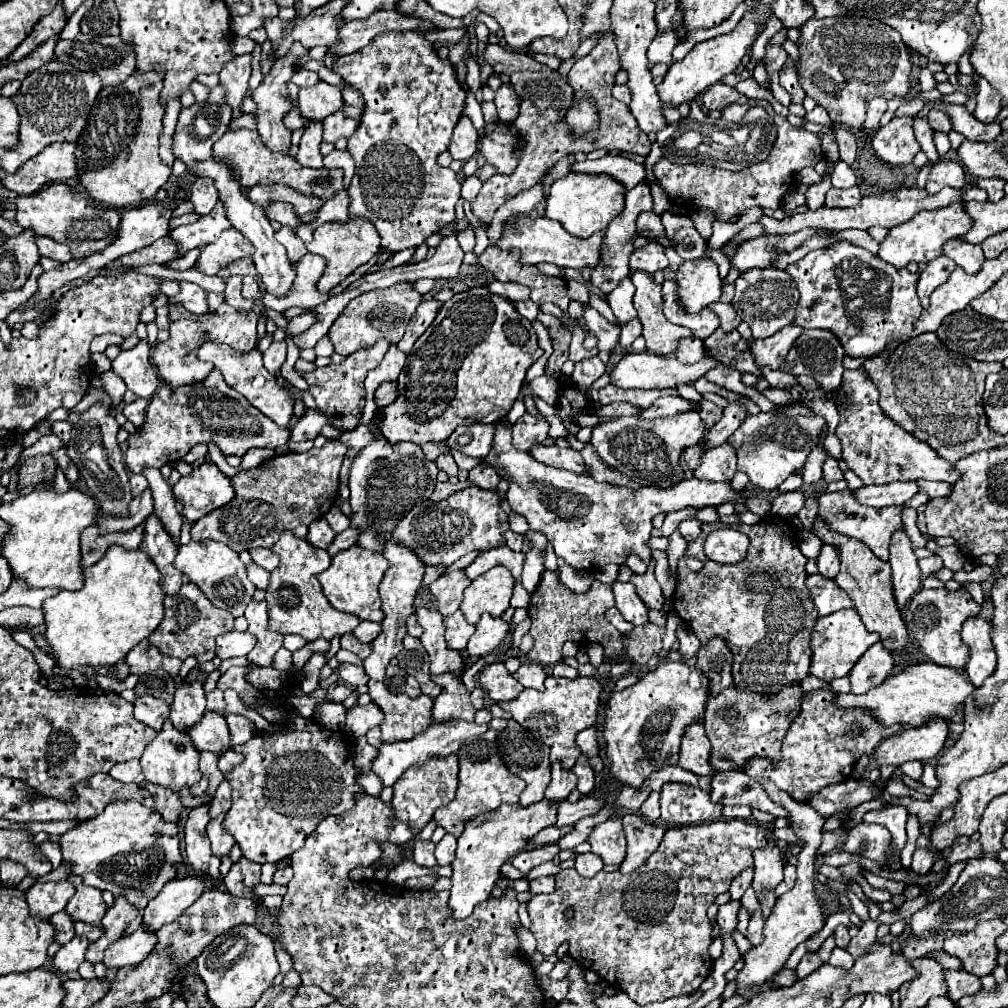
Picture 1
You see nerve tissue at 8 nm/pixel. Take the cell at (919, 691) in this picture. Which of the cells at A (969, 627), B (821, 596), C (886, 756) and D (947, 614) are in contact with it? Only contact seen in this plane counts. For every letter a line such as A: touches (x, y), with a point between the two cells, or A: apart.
A: touches (968, 678)
B: apart
C: touches (927, 723)
D: touches (946, 665)

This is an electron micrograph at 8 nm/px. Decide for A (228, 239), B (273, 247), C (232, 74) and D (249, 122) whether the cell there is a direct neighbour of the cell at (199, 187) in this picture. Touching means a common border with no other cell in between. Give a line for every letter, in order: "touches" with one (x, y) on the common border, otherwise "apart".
A: apart
B: touches (214, 183)
C: apart
D: apart

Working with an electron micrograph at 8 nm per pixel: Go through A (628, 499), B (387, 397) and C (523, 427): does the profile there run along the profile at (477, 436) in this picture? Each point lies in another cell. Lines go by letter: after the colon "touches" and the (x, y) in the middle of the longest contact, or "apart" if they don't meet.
A: touches (490, 447)
B: apart
C: apart

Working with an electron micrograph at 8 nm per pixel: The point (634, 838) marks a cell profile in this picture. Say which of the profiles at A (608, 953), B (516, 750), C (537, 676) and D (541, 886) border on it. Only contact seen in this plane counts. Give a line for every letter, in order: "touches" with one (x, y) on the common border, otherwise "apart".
A: touches (646, 860)
B: apart
C: apart
D: apart

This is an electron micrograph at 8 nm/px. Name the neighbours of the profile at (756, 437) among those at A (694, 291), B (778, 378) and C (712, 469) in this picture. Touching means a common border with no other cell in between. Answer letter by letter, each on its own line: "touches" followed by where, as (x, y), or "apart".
A: apart
B: apart
C: touches (734, 453)

